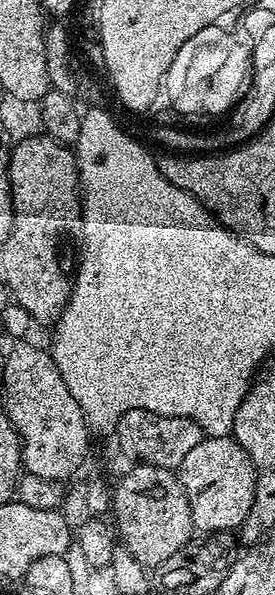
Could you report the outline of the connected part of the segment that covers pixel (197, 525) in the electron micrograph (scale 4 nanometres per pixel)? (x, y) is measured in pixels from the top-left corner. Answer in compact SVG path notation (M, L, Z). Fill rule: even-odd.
M205 437L193 449L189 449L185 461L177 468L177 478L189 503L191 526L196 532L206 533L234 532L242 528L243 522L249 517L249 509L255 496L255 466L250 457L231 437Z

